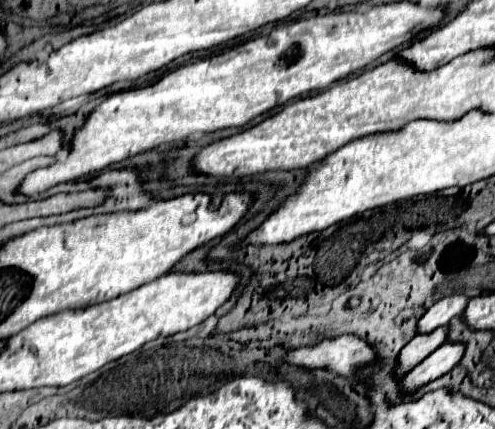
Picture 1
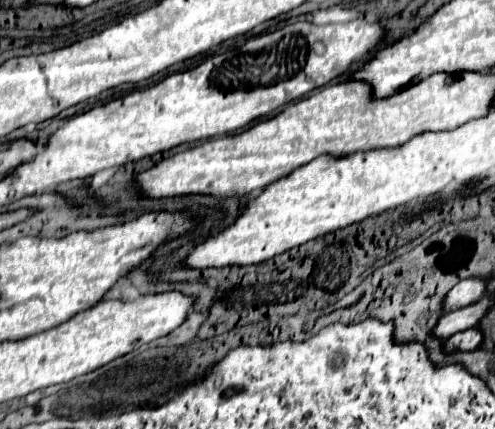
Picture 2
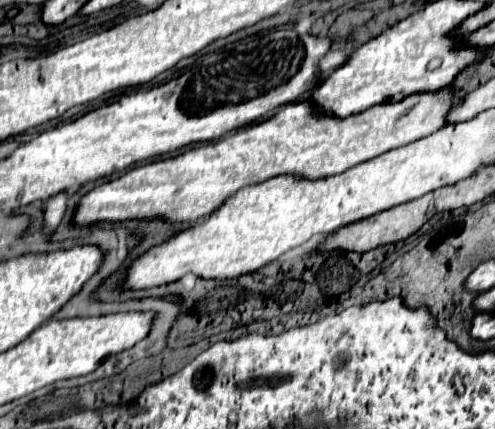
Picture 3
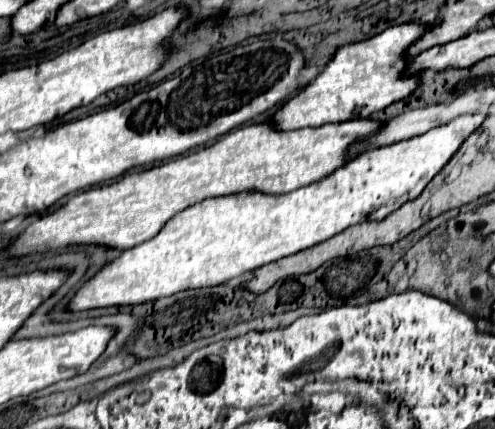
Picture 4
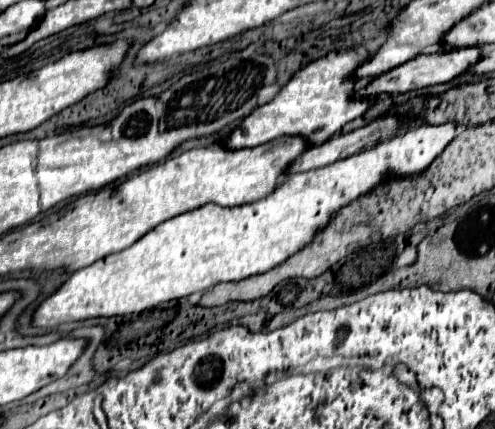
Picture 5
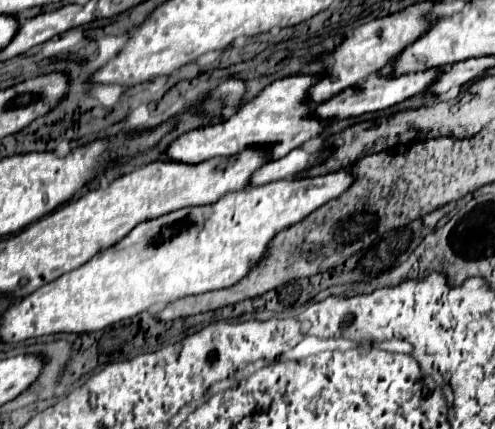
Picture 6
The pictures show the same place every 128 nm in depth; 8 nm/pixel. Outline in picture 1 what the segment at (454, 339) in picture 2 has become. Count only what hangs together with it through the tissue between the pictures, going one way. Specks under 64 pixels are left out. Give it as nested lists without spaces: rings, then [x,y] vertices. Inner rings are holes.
[[[444,342],[426,360],[422,360],[416,368],[412,368],[404,376],[402,388],[414,392],[416,388],[440,378],[442,374],[452,370],[462,360],[464,350],[466,350],[466,344],[462,344],[462,342]]]

